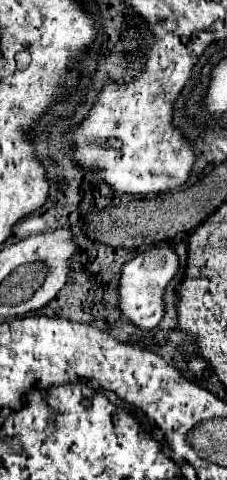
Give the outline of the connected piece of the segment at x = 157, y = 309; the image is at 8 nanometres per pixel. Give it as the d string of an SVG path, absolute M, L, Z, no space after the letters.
M151 247L139 253L135 259L127 261L123 265L119 287L117 287L117 295L119 295L117 309L119 309L121 319L131 321L141 331L153 329L163 317L163 291L169 279L173 279L173 275L177 273L177 267L179 267L177 255L169 247Z

